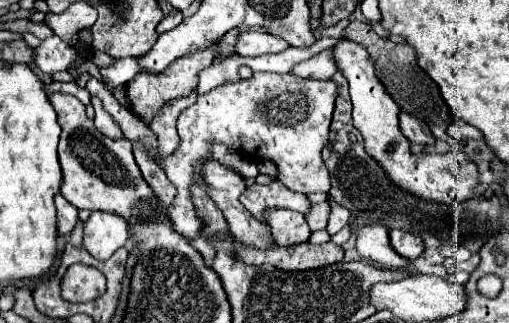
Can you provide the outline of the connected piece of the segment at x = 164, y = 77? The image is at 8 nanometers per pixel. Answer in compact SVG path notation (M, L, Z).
M239 31L225 33L223 39L221 39L221 47L215 43L207 47L207 49L203 49L203 51L195 51L195 53L183 55L181 59L175 59L169 67L165 67L165 71L161 71L159 75L155 75L155 73L139 73L135 79L131 79L127 83L127 99L129 99L131 109L135 111L135 115L139 115L145 123L149 123L149 119L157 113L157 109L163 107L165 101L171 101L171 99L177 99L177 97L183 97L183 95L191 93L191 89L197 85L199 71L211 65L215 53L225 53L225 55L233 53L233 45L235 45L237 35L239 35Z

